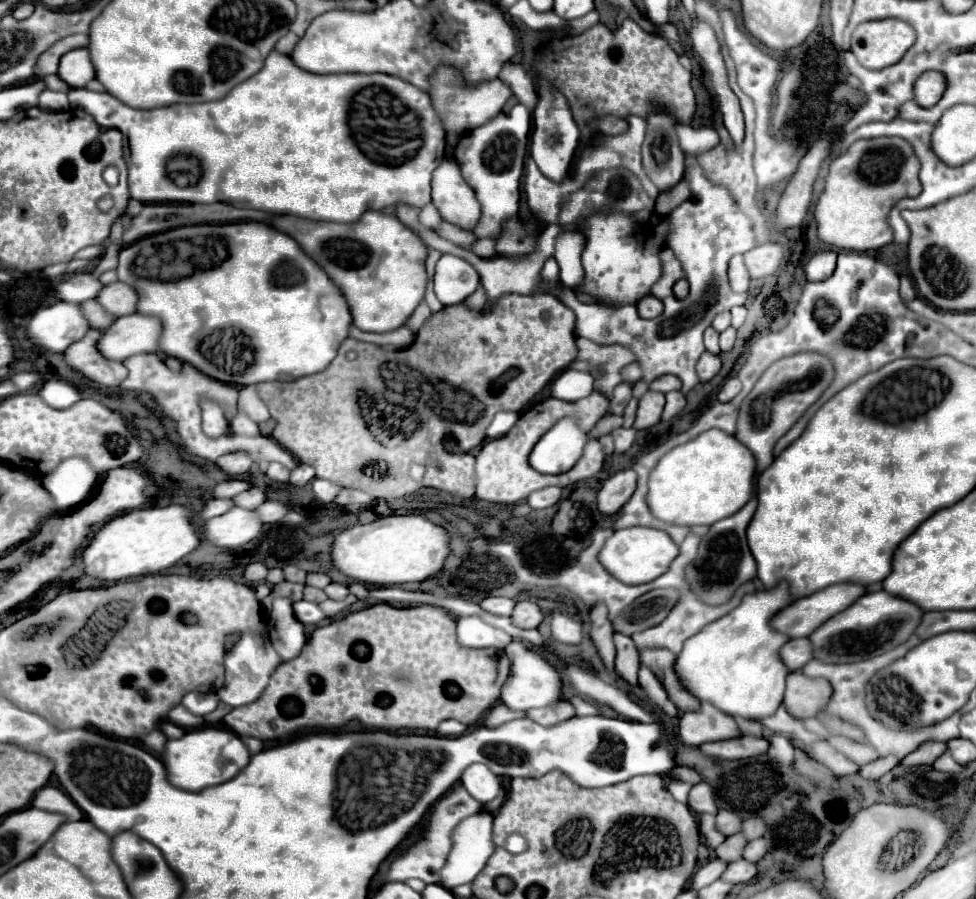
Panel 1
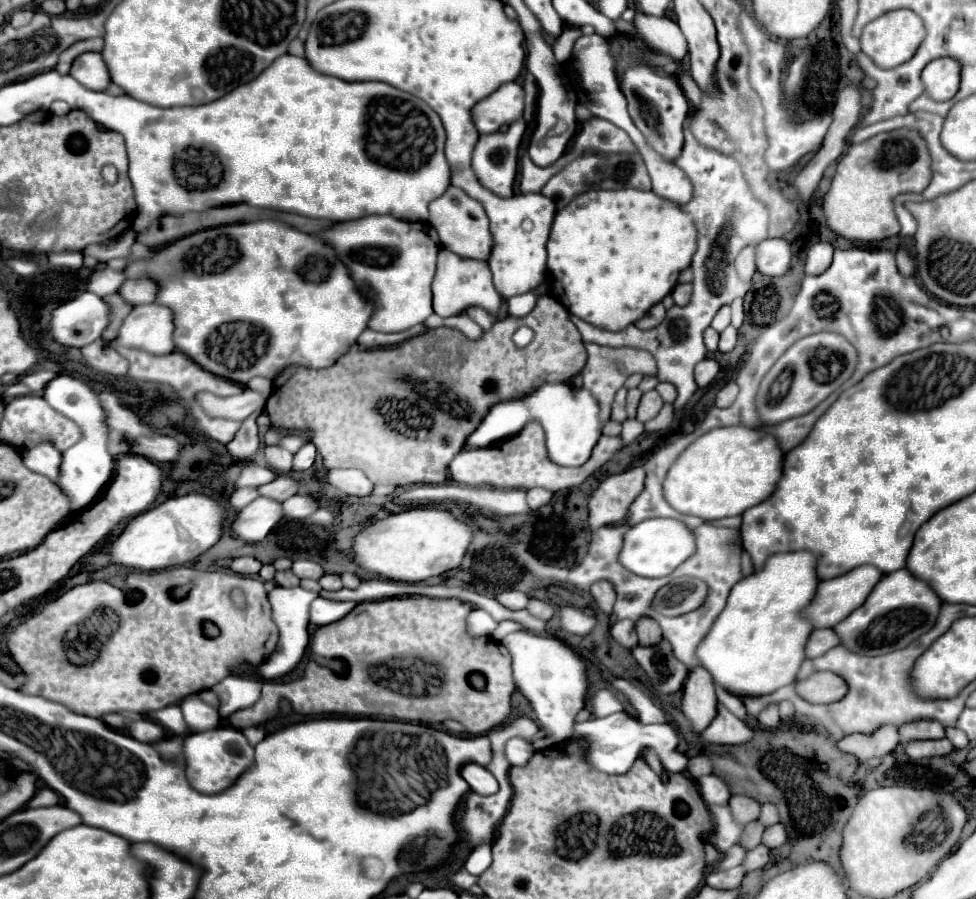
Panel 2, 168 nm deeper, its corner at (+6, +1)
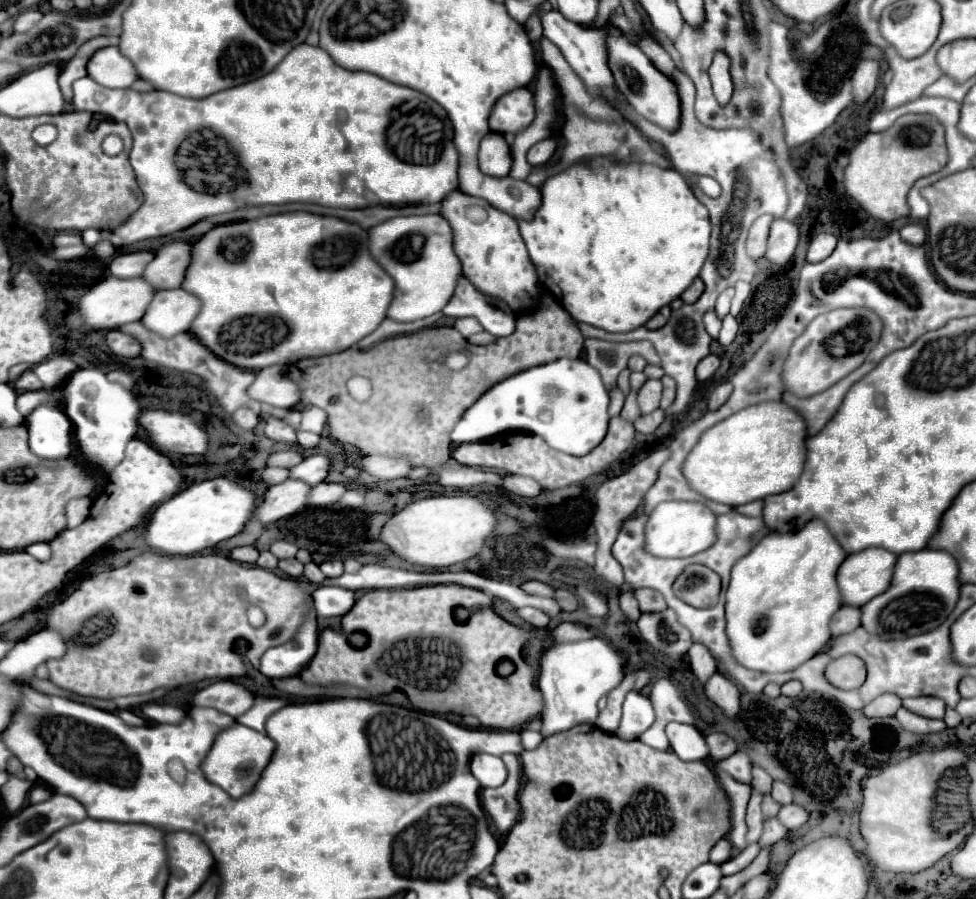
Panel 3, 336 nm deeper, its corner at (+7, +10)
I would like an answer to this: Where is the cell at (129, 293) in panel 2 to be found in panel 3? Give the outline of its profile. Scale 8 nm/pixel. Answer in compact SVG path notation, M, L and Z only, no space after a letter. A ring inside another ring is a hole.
M175 240L157 250L157 256L147 266L143 278L147 278L157 290L179 288L189 264L191 264L191 244Z

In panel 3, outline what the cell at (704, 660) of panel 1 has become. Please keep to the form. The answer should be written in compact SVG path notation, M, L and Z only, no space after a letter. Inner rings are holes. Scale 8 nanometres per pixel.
M819 518L793 534L765 534L749 554L739 558L731 572L725 604L727 636L735 660L751 670L789 672L815 656L831 638L831 616L843 604L835 576L845 558L847 552L835 542L835 536Z

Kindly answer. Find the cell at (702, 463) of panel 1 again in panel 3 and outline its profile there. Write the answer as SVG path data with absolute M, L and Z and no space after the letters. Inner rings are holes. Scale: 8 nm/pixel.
M761 402L735 412L709 428L683 464L683 474L693 490L709 500L733 508L791 490L805 466L805 418L785 402Z

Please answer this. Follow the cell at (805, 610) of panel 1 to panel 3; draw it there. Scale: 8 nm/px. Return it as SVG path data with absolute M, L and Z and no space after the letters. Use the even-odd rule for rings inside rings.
M867 548L859 554L849 554L837 572L843 604L863 606L863 602L883 594L891 584L895 562L897 554L887 554L887 550Z

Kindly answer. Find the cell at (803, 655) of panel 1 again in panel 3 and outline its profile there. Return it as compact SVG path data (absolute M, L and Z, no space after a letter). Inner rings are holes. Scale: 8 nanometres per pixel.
M843 606L831 620L831 632L833 638L841 636L841 634L849 634L851 630L859 628L859 610L857 606Z

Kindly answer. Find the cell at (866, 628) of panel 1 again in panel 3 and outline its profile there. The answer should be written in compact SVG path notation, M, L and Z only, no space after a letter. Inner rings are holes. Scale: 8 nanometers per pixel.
M923 548L911 554L899 554L889 590L861 606L861 626L881 638L909 638L935 630L953 612L959 600L959 588L959 566L949 552Z

